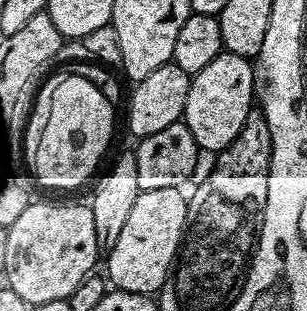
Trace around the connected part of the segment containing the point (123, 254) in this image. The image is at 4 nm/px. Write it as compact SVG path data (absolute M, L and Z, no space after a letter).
M179 188L149 190L140 192L137 202L133 202L133 210L129 210L129 218L125 218L125 227L121 229L121 238L117 238L105 256L105 276L116 289L155 294L163 287L187 226L188 197L181 193Z

